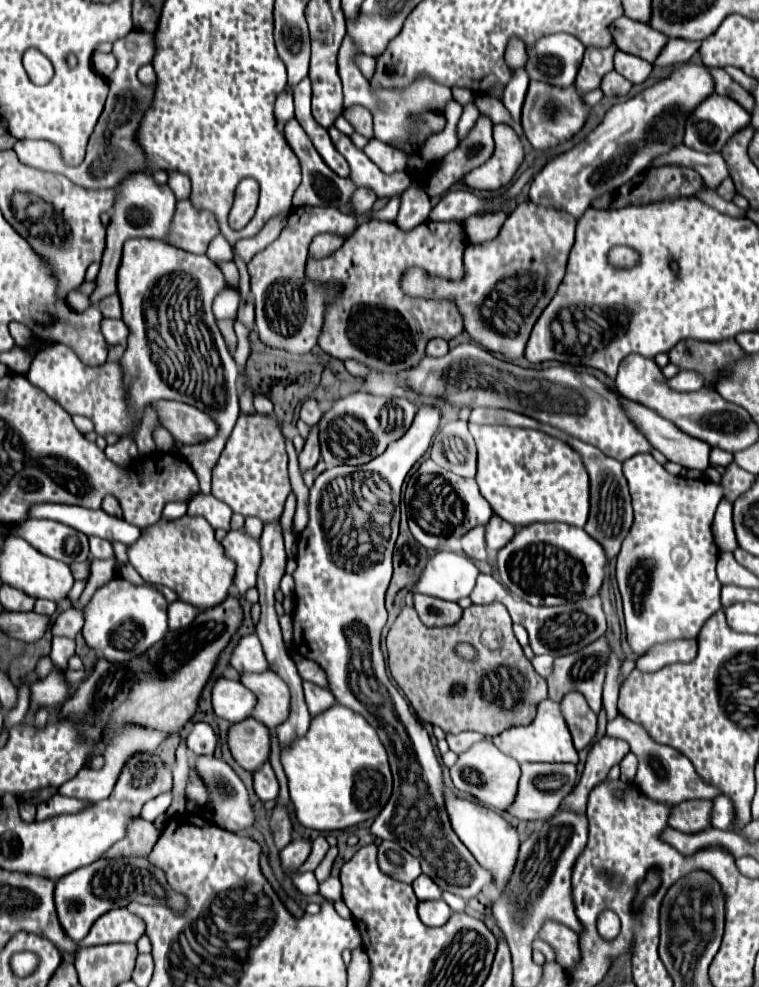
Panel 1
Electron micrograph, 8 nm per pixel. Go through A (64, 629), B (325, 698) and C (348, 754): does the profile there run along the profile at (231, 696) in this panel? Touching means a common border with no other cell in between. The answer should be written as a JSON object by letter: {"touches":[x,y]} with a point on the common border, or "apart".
{"A":"apart","B":"apart","C":"apart"}

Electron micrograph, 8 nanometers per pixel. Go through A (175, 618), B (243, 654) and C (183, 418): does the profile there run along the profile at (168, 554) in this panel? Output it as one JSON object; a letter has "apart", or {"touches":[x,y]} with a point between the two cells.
{"A":{"touches":[189,603]},"B":"apart","C":"apart"}

